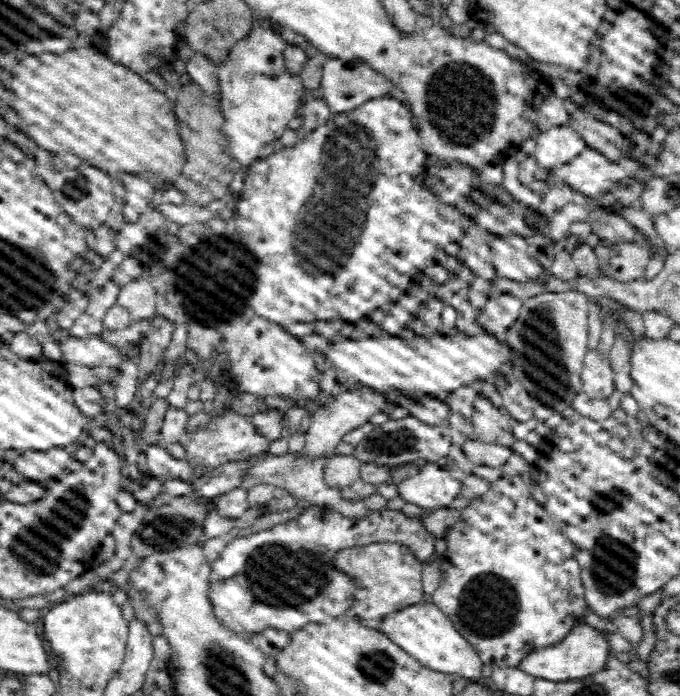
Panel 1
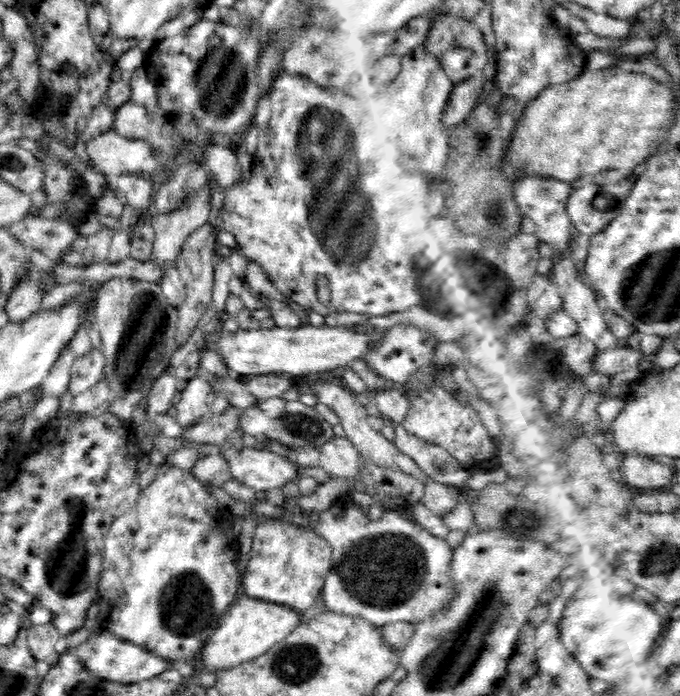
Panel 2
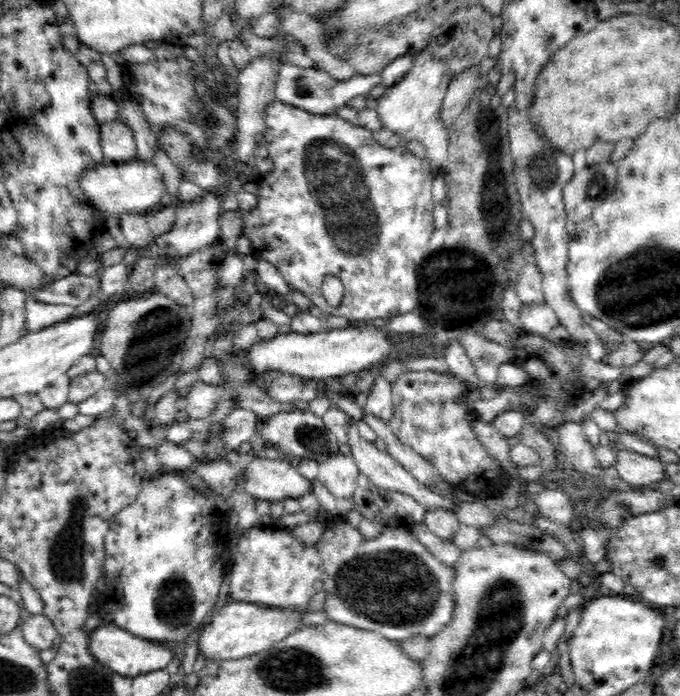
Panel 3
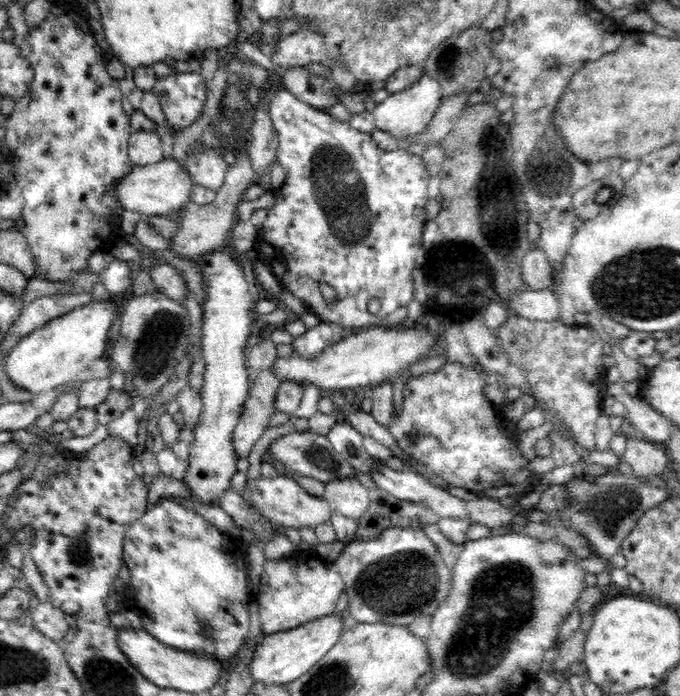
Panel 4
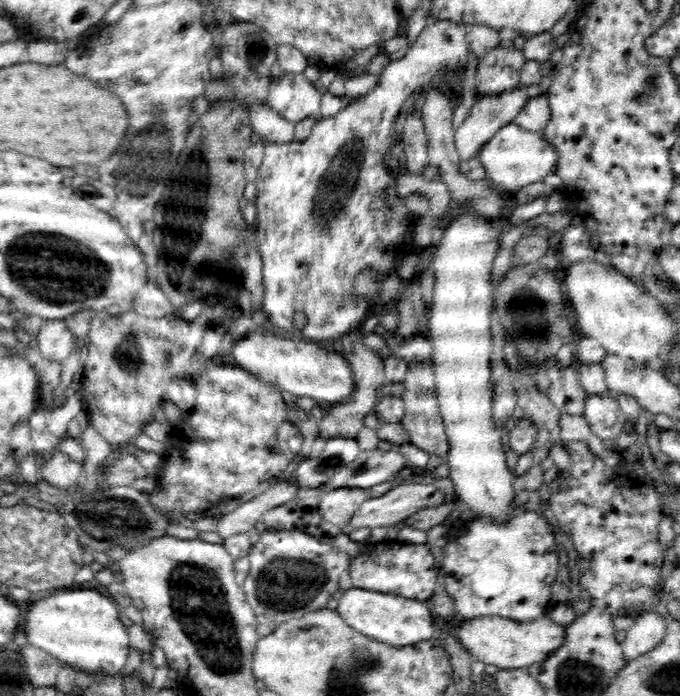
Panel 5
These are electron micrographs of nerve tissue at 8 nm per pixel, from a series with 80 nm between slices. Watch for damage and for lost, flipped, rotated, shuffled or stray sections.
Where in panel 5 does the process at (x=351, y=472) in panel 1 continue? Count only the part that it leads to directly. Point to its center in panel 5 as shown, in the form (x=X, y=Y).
(x=340, y=506)

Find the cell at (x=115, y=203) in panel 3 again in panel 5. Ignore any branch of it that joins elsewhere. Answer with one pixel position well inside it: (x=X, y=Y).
(x=519, y=160)

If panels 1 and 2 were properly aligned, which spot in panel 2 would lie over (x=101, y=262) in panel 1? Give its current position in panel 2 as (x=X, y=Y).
(x=582, y=269)

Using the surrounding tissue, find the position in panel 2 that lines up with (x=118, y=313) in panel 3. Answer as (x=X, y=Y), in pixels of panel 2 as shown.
(x=118, y=290)

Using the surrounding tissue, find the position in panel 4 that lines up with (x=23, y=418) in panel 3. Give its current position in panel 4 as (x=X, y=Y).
(x=33, y=424)

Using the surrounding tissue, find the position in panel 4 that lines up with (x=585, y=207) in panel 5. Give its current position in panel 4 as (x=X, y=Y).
(x=103, y=244)

